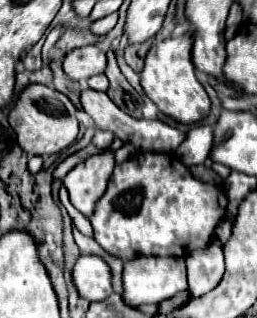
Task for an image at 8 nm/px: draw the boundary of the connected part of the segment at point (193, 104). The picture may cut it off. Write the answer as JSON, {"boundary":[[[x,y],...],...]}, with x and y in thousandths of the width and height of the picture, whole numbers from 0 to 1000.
{"boundary":[[[673,119],[673,126],[634,126],[603,138],[572,182],[564,182],[564,214],[549,226],[549,270],[564,302],[611,333],[611,346],[658,371],[673,371],[696,390],[751,396],[782,384],[821,340],[813,302],[782,258],[759,239],[759,214],[735,195],[743,176],[743,119]]]}

